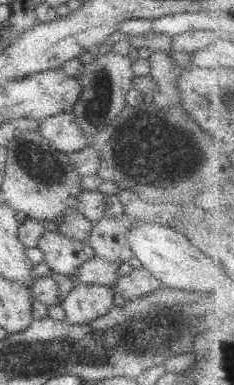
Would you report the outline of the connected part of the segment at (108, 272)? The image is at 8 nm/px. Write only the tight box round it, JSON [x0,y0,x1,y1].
[72,256,120,288]

